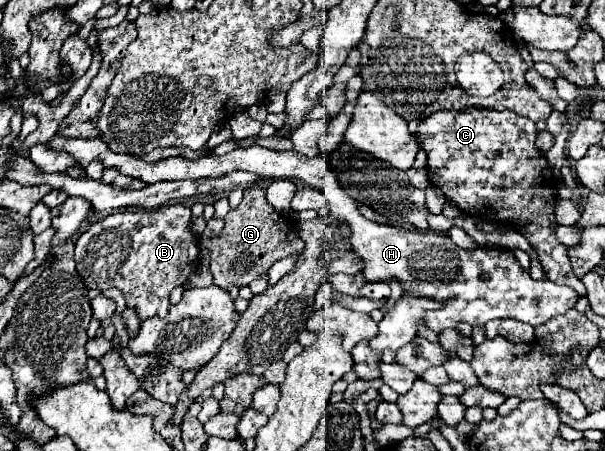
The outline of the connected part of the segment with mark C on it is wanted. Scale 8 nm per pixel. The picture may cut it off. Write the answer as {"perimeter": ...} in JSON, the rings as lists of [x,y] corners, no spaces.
{"perimeter":[[[468,107],[462,111],[436,111],[428,115],[418,125],[418,141],[428,153],[428,173],[430,183],[440,187],[446,195],[446,199],[454,201],[466,215],[472,217],[484,217],[494,223],[522,223],[522,235],[530,239],[528,243],[536,249],[540,263],[546,271],[546,277],[558,285],[568,285],[578,295],[586,295],[586,287],[580,279],[576,279],[566,245],[558,243],[552,235],[554,227],[558,225],[554,221],[554,207],[556,207],[556,181],[554,175],[546,163],[546,157],[538,153],[534,141],[536,141],[536,125],[530,119],[522,119],[514,111],[494,111],[494,109],[482,109],[482,107]]]}

